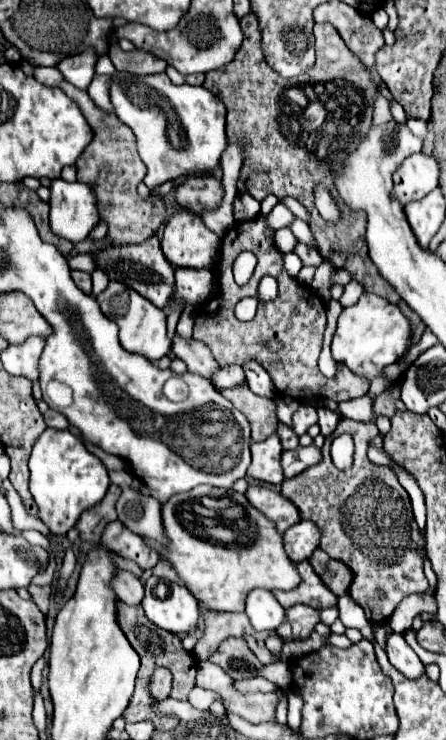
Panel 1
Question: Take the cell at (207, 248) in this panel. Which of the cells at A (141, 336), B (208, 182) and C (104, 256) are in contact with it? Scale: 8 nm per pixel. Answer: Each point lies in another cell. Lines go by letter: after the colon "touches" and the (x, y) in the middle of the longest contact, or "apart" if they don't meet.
A: apart
B: touches (192, 212)
C: touches (165, 256)

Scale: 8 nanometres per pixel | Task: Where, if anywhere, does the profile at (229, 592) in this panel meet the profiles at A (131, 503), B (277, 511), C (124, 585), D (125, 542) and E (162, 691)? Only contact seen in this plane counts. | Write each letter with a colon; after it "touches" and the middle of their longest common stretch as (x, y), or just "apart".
A: touches (162, 529)
B: touches (263, 514)
C: apart
D: touches (154, 548)
E: apart

